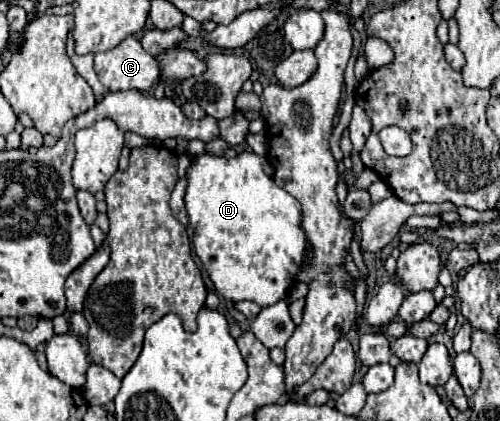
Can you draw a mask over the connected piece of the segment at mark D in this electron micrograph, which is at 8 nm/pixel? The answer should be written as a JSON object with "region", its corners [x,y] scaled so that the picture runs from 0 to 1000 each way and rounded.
{"region":[[[418,363],[382,378],[374,406],[378,439],[370,458],[370,492],[378,530],[386,539],[386,587],[402,615],[430,691],[454,715],[506,715],[522,729],[550,724],[574,710],[578,691],[594,672],[598,634],[614,596],[614,563],[602,534],[602,487],[570,449],[562,449],[542,420],[526,411],[526,373],[510,363],[478,363],[466,378],[426,373]]]}

